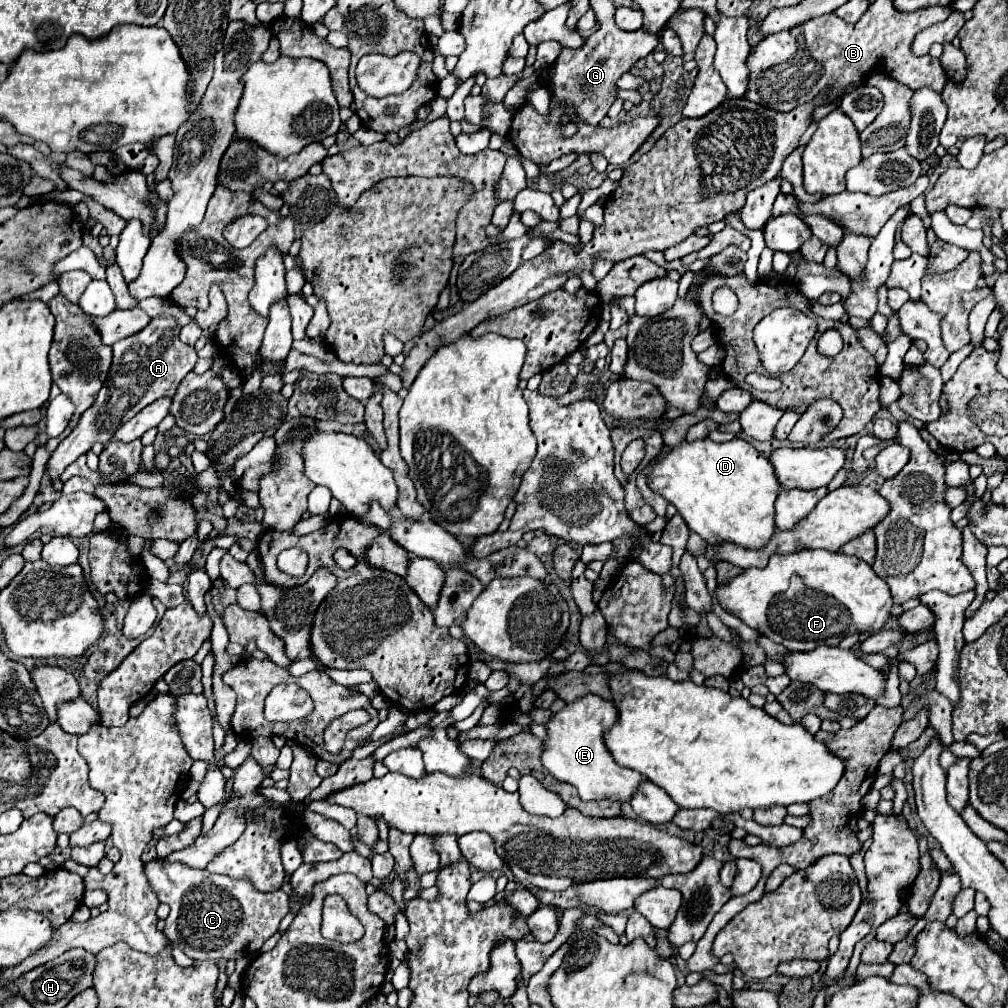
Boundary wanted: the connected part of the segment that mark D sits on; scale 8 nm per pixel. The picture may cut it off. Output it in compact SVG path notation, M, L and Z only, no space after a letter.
M735 437L727 443L713 443L711 439L701 439L673 447L671 453L653 469L649 475L649 487L663 495L669 503L677 507L691 531L699 533L709 545L733 543L743 549L763 549L775 533L775 501L781 491L775 469L765 455L761 455L751 443Z

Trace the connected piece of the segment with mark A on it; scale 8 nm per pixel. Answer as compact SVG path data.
M153 319L143 331L121 339L113 345L113 365L109 371L109 381L103 385L99 397L81 417L75 429L57 445L47 461L47 477L55 481L65 467L69 467L79 455L87 453L93 443L107 443L115 435L115 431L139 413L143 407L153 403L159 397L173 397L177 385L183 377L195 367L197 351L191 345L179 341L179 323L175 319Z

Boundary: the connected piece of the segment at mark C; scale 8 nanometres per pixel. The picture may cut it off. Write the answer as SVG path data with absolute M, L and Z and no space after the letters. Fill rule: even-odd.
M163 859L147 861L143 873L149 887L157 893L157 899L171 907L163 929L165 937L187 957L197 961L219 957L237 959L259 951L289 913L285 891L261 893L255 891L247 879L213 875L207 869L193 869L185 863L167 863Z

